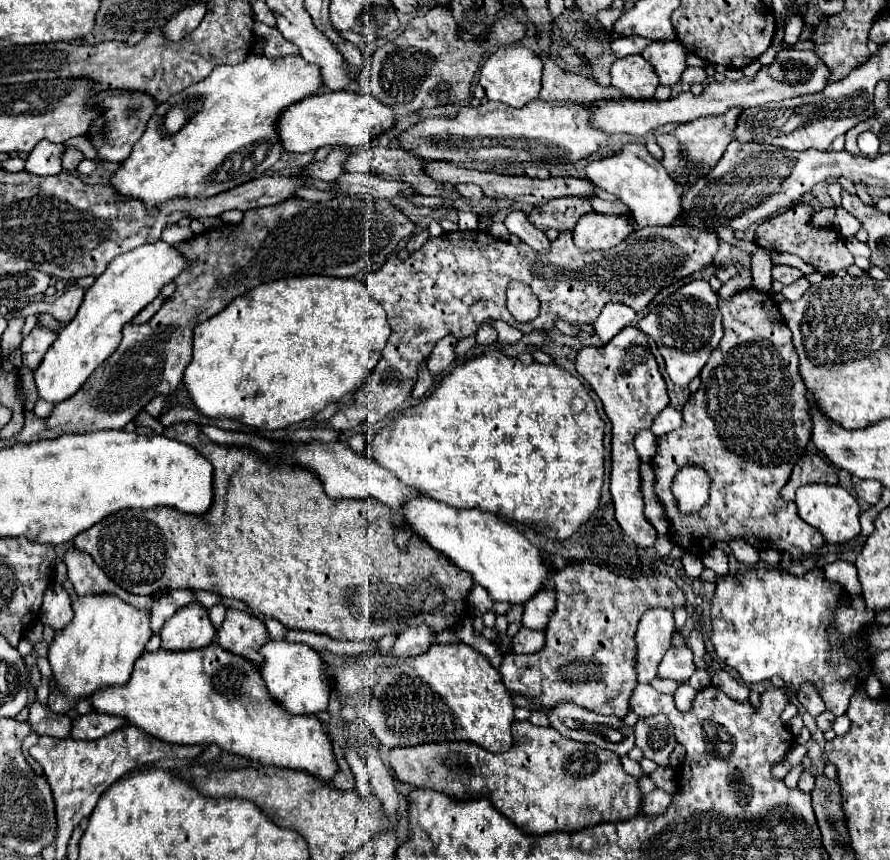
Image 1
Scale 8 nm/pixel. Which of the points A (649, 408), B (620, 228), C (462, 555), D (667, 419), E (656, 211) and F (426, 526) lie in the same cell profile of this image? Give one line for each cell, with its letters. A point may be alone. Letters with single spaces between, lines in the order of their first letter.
A
B
C F
D
E

